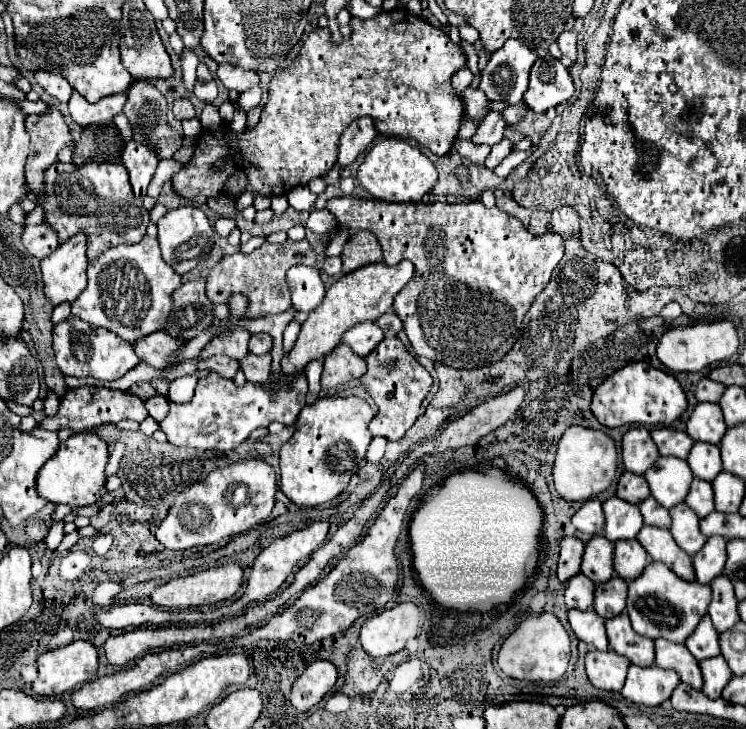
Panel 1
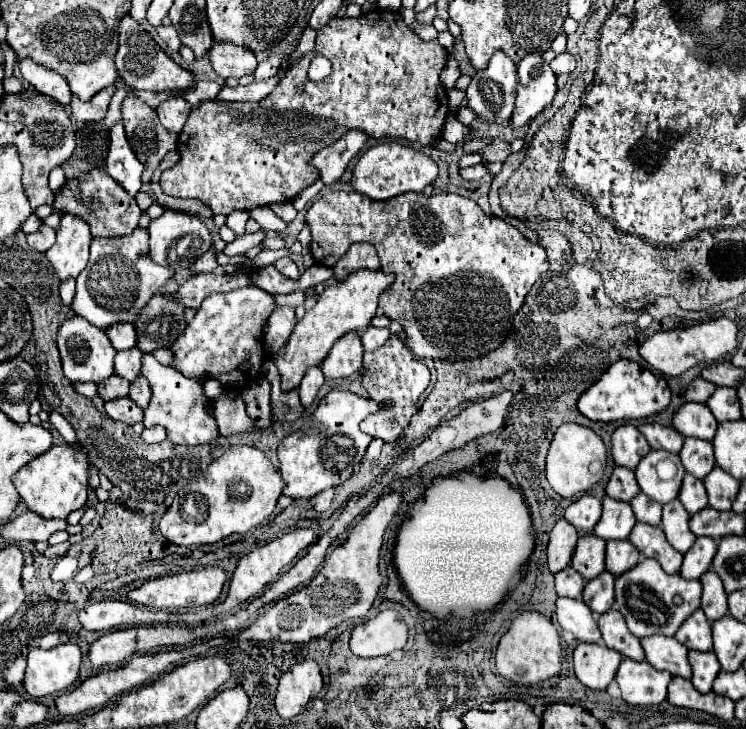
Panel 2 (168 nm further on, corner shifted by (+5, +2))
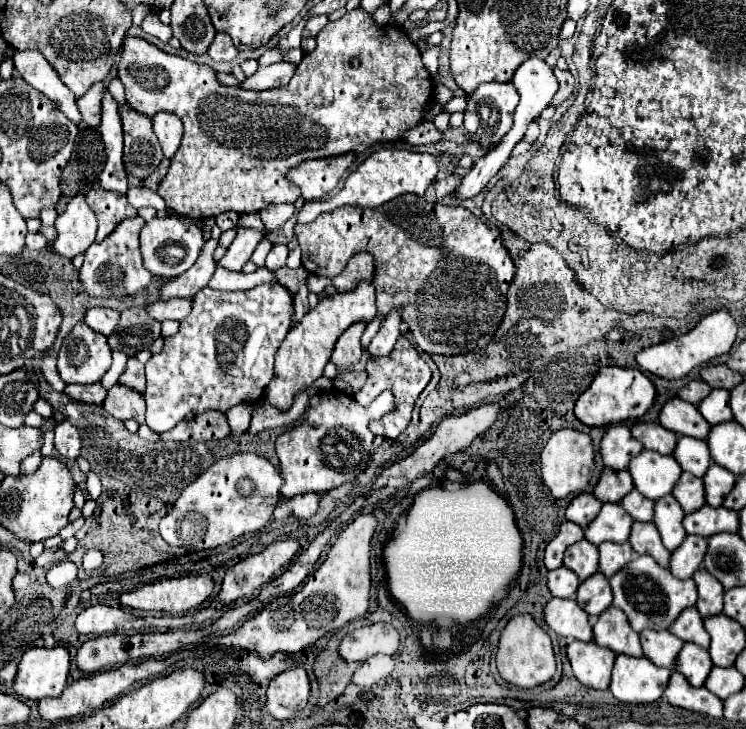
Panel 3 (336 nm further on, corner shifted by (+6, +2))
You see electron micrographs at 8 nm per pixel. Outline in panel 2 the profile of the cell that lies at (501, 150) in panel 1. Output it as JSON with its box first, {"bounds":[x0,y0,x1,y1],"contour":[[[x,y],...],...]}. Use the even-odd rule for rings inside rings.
{"bounds":[461,164,487,180],"contour":[[[477,164],[477,166],[463,168],[463,170],[461,170],[461,176],[463,176],[465,180],[481,180],[485,174],[487,174],[487,168],[485,168],[483,164]]]}

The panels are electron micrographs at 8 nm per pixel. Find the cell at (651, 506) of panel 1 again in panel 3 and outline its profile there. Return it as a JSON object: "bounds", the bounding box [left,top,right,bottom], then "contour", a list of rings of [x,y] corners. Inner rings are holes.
{"bounds":[620,490,654,522],"contour":[[[632,490],[630,494],[626,494],[620,502],[624,506],[624,510],[638,522],[652,522],[652,514],[654,514],[654,500],[644,498],[638,490]]]}

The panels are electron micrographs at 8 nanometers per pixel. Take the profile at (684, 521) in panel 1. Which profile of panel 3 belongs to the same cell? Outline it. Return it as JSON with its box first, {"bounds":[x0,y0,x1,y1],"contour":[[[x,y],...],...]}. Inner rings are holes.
{"bounds":[654,496,686,552],"contour":[[[664,496],[656,502],[654,524],[662,536],[664,546],[670,552],[676,550],[686,538],[686,530],[682,526],[682,520],[684,520],[684,512],[682,512],[682,506],[678,506],[674,496]]]}

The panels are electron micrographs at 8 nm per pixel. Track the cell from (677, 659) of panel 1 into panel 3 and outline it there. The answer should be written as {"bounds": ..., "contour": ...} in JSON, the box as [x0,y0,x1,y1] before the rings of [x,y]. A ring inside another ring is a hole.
{"bounds":[640,630,684,670],"contour":[[[644,630],[640,632],[644,656],[648,656],[656,666],[676,670],[676,658],[684,642],[670,634],[668,630]]]}

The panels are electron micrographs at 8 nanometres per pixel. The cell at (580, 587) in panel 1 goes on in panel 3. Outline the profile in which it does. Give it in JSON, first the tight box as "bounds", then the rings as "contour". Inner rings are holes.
{"bounds":[548,566,580,598],"contour":[[[564,566],[548,572],[548,588],[556,598],[574,598],[578,586],[580,586],[578,576]]]}

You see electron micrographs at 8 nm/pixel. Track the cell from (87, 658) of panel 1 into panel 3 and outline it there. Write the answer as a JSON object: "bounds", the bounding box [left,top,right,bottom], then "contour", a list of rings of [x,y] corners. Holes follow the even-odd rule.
{"bounds":[14,646,70,700],"contour":[[[66,646],[30,648],[22,654],[14,690],[28,700],[60,696],[70,674],[70,652]]]}

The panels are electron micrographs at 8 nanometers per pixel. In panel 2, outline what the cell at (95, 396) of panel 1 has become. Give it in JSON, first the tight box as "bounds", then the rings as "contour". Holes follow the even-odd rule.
{"bounds":[105,396,143,424],"contour":[[[129,396],[127,398],[115,398],[105,402],[105,410],[109,418],[125,422],[125,424],[135,424],[143,422],[143,408],[139,408]]]}

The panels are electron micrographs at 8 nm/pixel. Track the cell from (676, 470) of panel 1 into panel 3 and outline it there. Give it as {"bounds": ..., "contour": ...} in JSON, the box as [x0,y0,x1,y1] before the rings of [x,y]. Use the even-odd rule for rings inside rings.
{"bounds":[628,450,682,500],"contour":[[[642,450],[636,458],[632,458],[628,470],[636,490],[650,500],[668,496],[682,474],[680,464],[672,456],[662,456],[652,450]]]}

